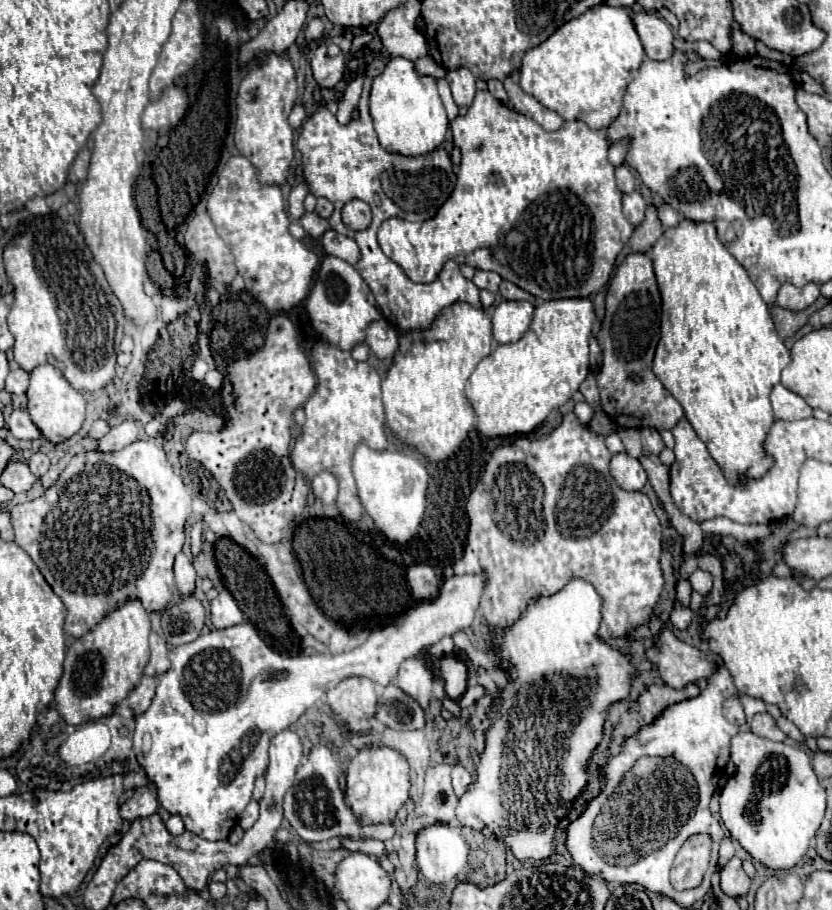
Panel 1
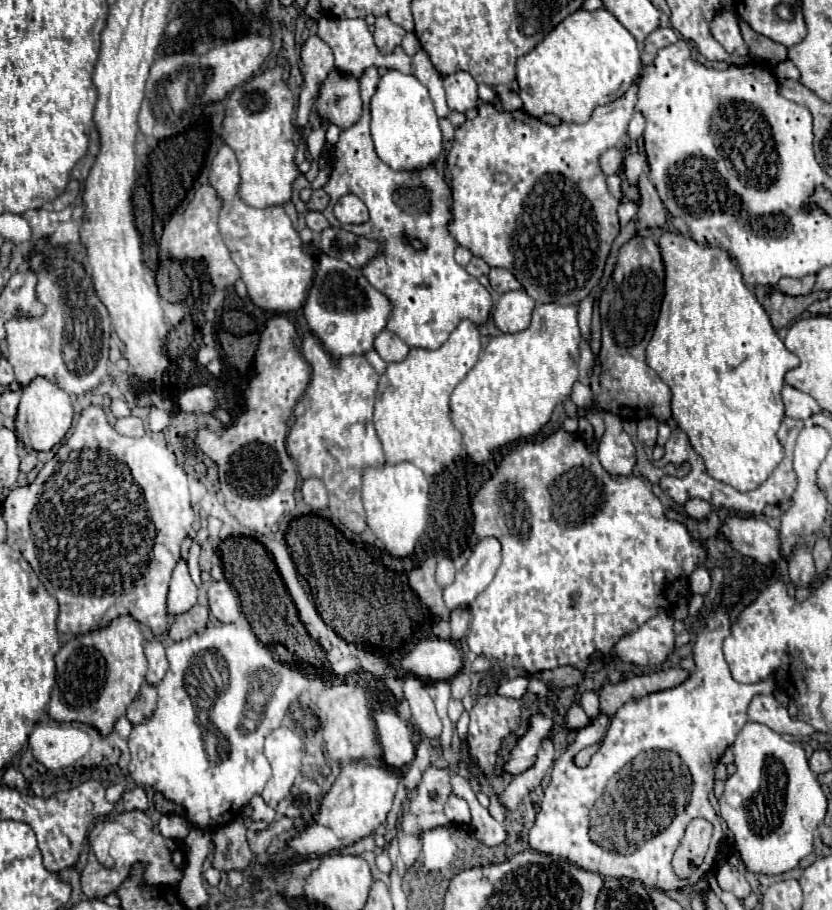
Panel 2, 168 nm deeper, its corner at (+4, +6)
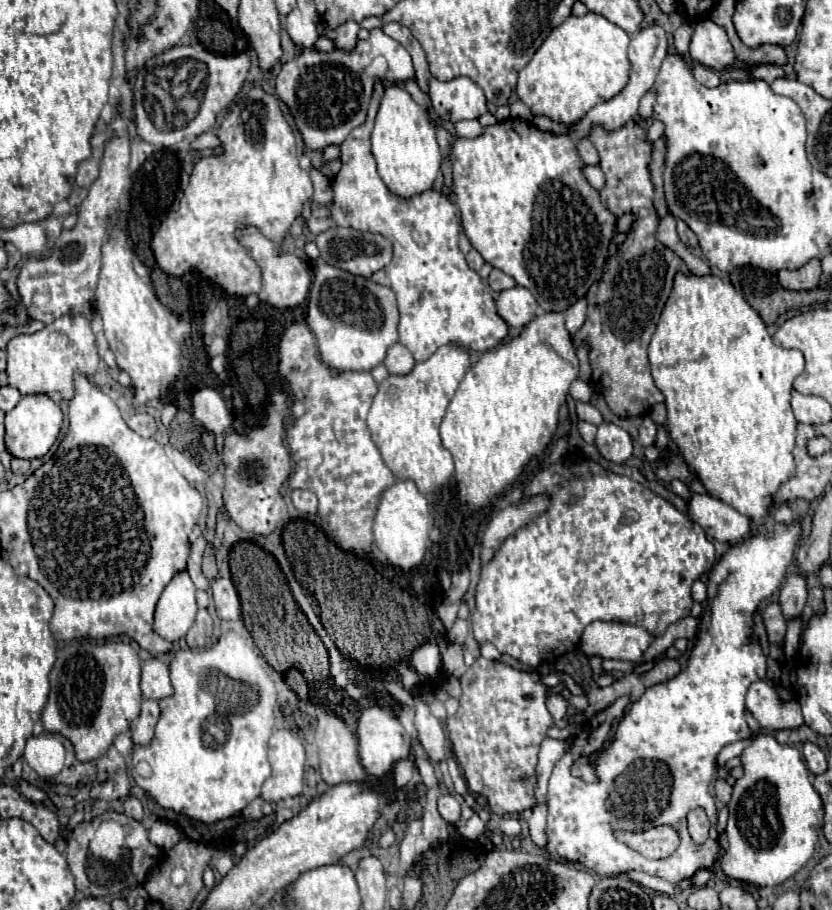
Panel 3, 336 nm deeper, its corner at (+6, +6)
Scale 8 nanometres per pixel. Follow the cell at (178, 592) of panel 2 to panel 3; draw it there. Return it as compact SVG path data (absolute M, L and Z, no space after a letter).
M186 572L176 574L172 582L164 588L156 612L154 612L154 632L166 640L178 642L186 636L188 628L196 618L196 586Z

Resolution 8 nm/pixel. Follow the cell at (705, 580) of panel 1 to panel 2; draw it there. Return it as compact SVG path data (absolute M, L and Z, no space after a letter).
M698 566L698 568L690 574L688 584L690 584L692 594L702 594L702 596L704 596L704 594L710 590L710 574L708 574L708 570L702 568L702 566Z

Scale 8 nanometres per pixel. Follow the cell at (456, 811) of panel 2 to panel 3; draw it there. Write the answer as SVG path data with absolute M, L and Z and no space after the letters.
M444 794L438 800L438 812L444 820L456 822L460 818L460 802L452 794Z

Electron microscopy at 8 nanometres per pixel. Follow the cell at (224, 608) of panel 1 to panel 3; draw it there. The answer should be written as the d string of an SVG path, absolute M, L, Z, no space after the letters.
M222 574L212 582L212 596L214 596L216 612L222 620L238 620L240 618L238 592L228 574Z

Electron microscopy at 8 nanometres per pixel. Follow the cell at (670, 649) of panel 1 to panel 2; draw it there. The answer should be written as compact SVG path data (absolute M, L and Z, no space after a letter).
M670 612L656 614L634 634L624 636L614 646L614 654L618 654L622 662L632 662L638 666L664 664L676 648L676 634L672 630L672 622L674 618Z

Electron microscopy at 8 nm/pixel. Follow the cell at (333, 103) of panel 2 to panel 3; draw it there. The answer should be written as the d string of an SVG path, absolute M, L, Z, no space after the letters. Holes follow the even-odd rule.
M380 28L370 30L368 40L358 40L356 48L350 52L344 52L342 48L320 52L312 46L282 66L280 74L276 76L276 94L286 102L304 144L310 150L322 152L328 146L340 146L354 128L364 124L374 90L374 76L370 74L368 66L376 56L386 60L384 76L390 84L402 84L416 78L408 50L394 38L386 36ZM342 70L348 74L342 74Z

